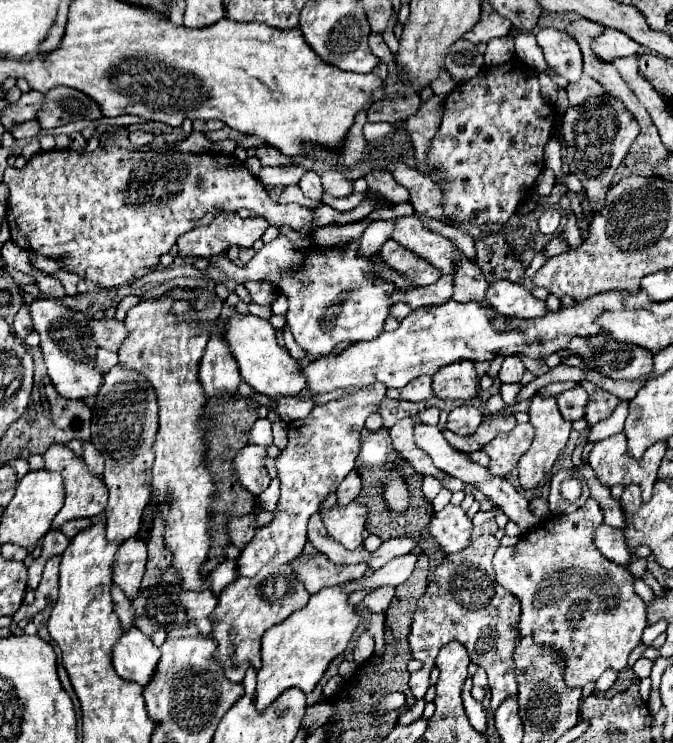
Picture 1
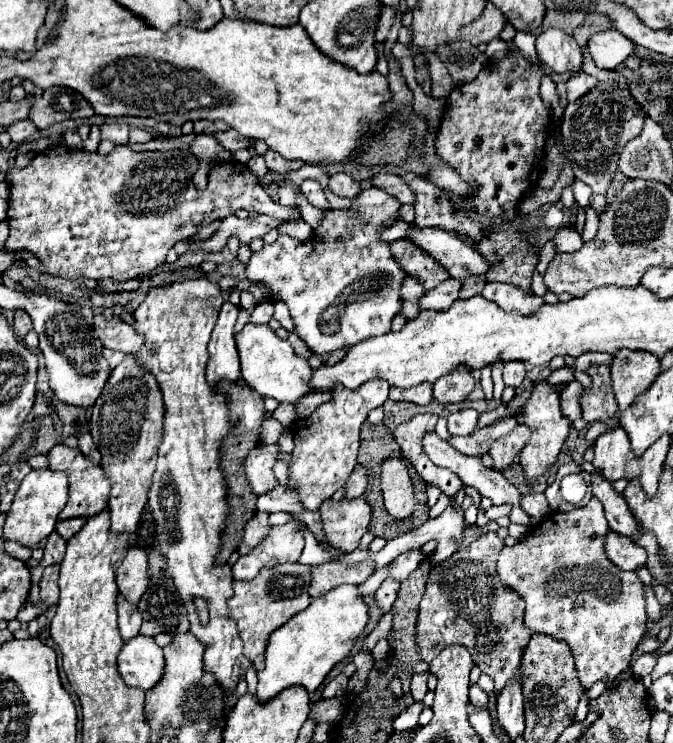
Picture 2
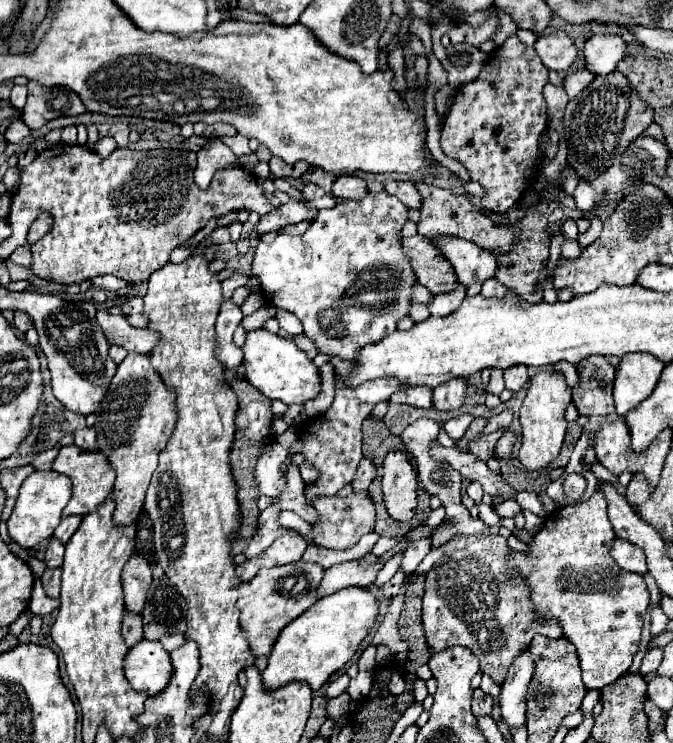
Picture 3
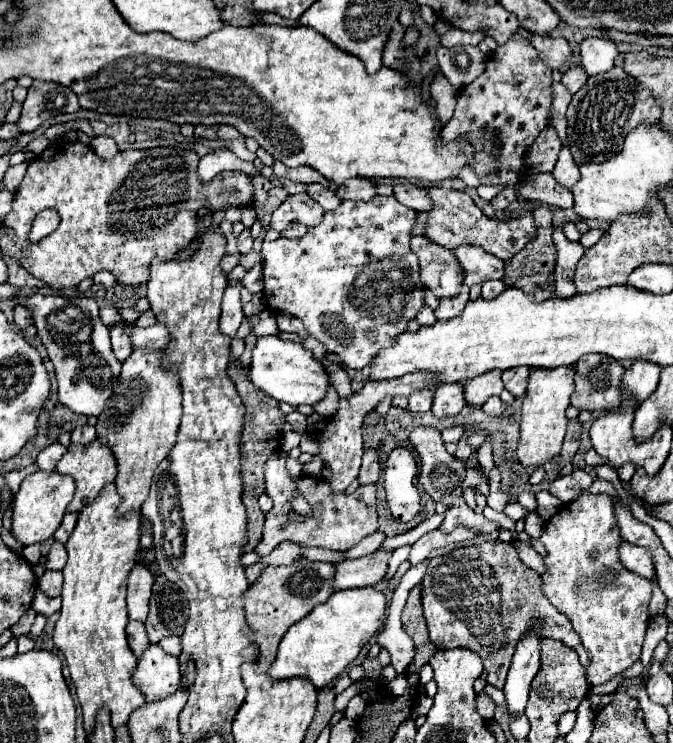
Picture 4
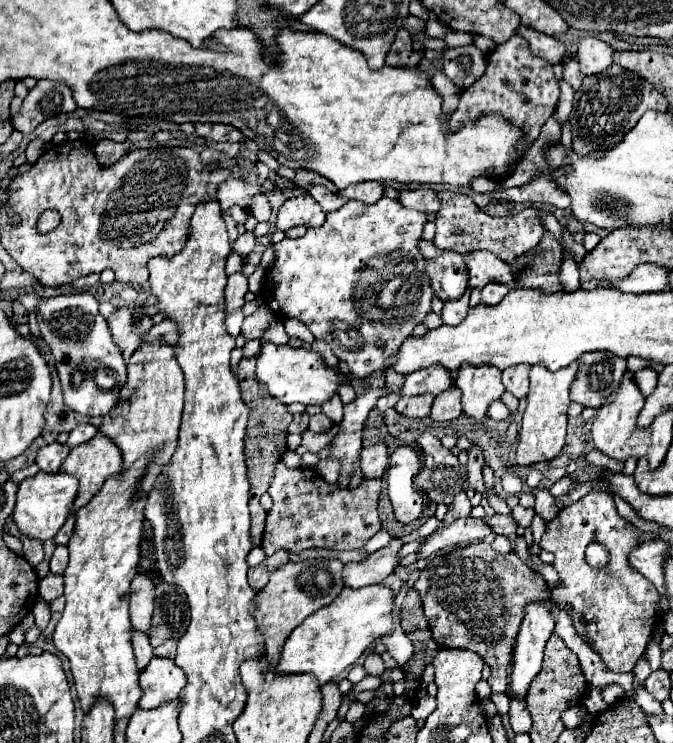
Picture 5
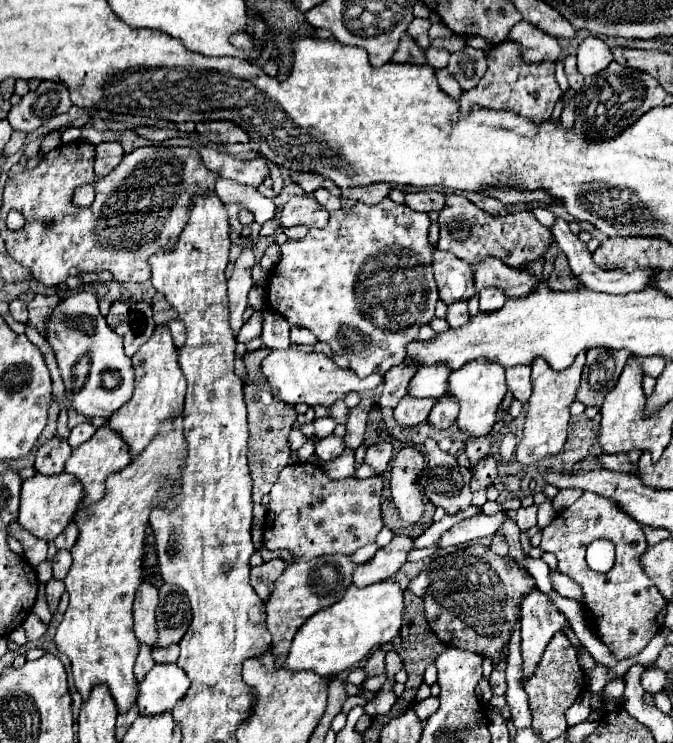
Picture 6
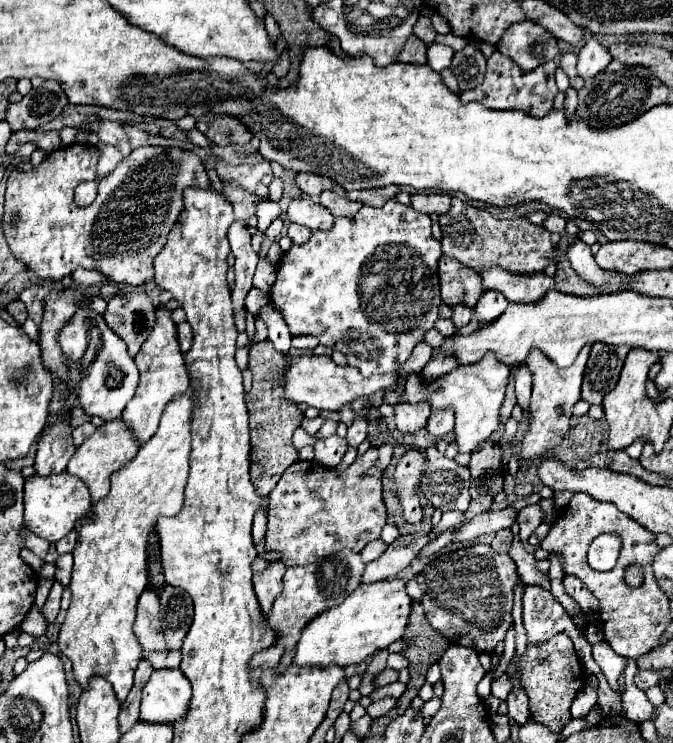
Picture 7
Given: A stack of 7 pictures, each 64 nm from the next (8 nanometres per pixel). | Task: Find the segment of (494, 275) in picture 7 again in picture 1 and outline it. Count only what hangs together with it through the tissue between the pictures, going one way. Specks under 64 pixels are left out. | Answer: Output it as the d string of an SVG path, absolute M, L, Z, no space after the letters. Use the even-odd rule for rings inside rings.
M416 216L392 220L396 224L392 240L410 248L410 252L418 252L424 260L434 264L444 274L456 274L456 262L466 254L448 238L426 228Z

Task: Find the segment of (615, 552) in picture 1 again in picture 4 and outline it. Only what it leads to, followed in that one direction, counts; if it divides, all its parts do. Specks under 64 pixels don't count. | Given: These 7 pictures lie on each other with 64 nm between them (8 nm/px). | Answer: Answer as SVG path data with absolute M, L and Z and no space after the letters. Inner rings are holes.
M624 542L620 546L620 560L624 566L628 566L628 570L648 578L648 580L656 580L656 570L654 570L654 562L652 562L652 552L648 548L642 546L632 546L628 542Z

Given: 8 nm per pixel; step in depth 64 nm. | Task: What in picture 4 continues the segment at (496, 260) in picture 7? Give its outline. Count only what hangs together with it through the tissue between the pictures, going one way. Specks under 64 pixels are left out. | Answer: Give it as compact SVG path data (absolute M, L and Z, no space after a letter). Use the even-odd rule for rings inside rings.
M430 188L428 192L434 200L434 210L430 212L426 234L432 242L444 248L452 250L462 244L472 244L472 246L482 246L486 252L502 260L510 260L536 236L536 224L532 212L524 212L522 216L512 220L494 220L482 214L482 210L472 202L472 198L466 192L446 190L446 188Z

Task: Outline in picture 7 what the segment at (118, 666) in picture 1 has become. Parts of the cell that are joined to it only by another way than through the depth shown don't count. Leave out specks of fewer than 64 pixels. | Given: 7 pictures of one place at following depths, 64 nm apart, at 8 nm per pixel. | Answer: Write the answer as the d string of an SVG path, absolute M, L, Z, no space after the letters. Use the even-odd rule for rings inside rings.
M154 670L142 690L140 720L148 724L170 724L184 720L192 700L188 678L178 670Z

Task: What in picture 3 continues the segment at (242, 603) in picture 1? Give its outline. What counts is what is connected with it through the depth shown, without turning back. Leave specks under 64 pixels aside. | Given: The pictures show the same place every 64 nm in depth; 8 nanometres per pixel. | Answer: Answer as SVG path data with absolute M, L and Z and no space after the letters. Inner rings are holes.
M296 562L288 566L276 566L276 568L262 568L254 580L240 584L240 598L236 602L236 608L240 610L240 626L244 636L250 642L250 650L256 654L256 668L264 670L272 652L272 646L286 624L290 624L294 618L304 614L320 596L316 594L316 588L320 586L320 580L324 578L324 568L320 564L312 562Z

